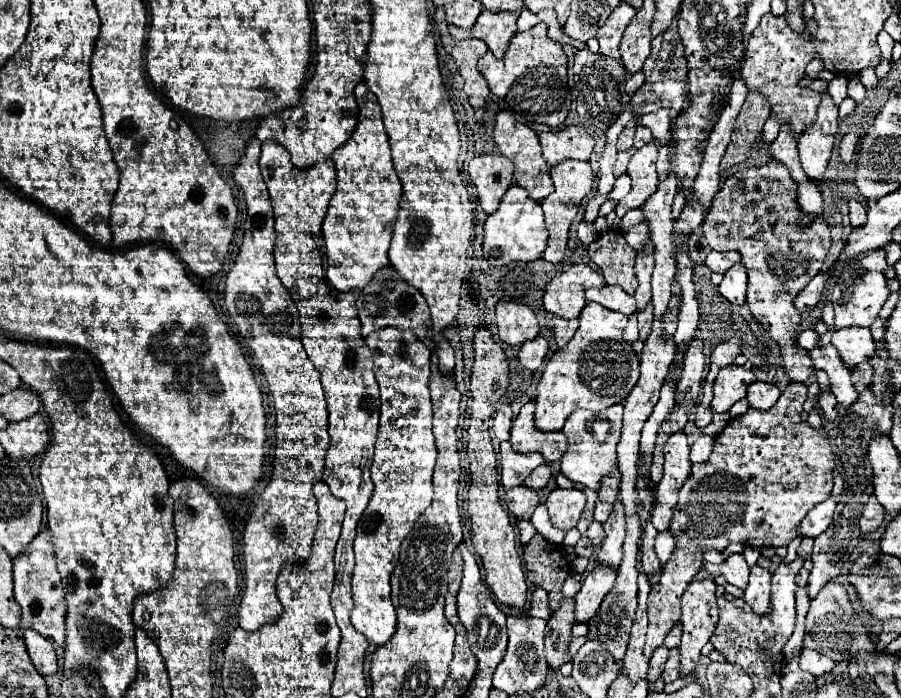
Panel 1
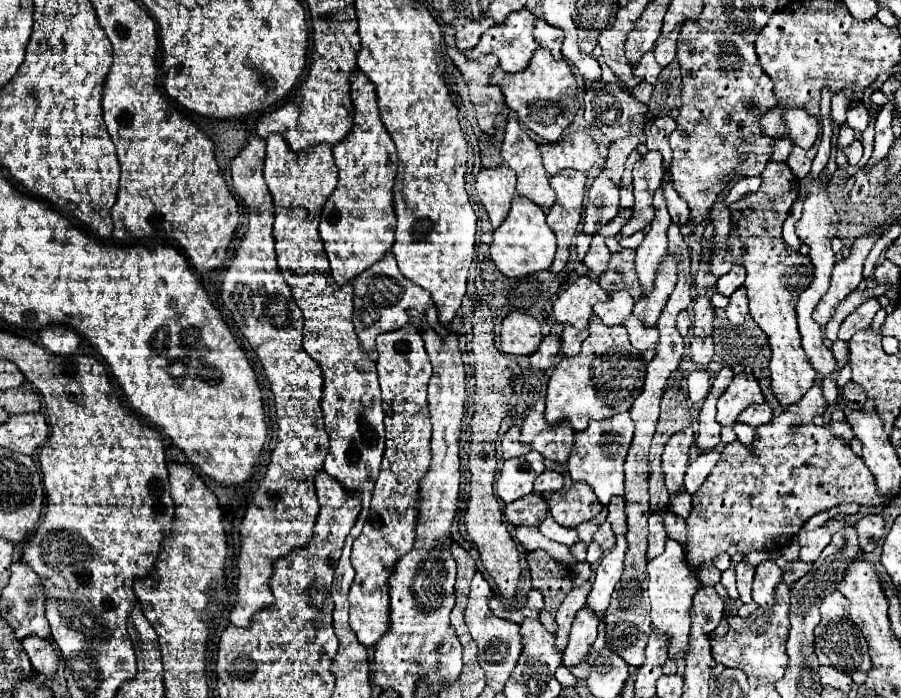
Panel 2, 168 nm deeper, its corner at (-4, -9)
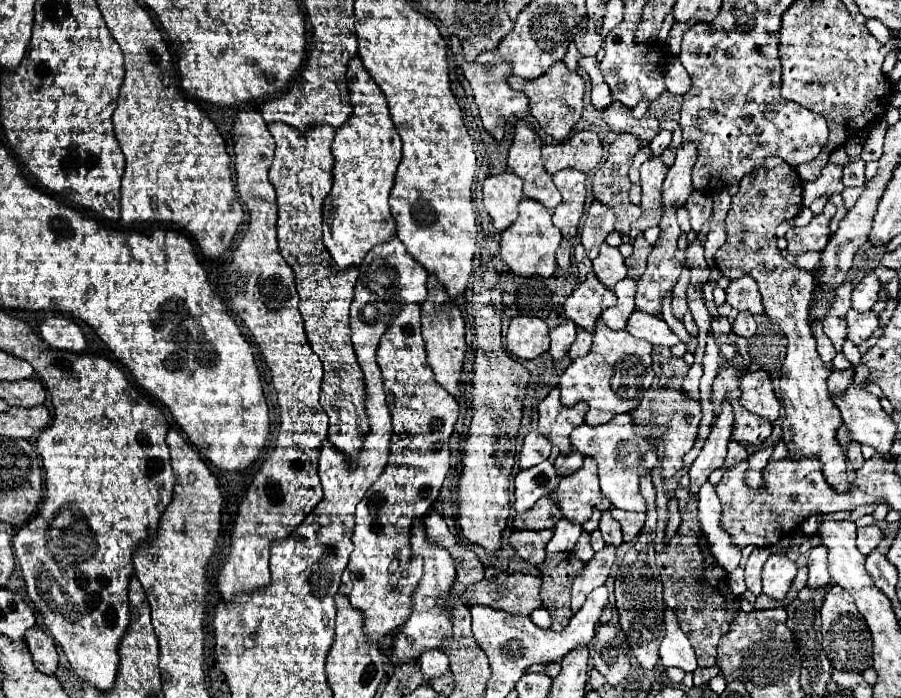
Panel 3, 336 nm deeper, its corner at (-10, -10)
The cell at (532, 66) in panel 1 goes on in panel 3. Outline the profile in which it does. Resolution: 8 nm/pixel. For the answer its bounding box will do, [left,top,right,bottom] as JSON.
[508,61,584,141]

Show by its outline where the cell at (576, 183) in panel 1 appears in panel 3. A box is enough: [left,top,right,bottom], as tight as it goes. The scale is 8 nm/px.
[554,169,586,269]

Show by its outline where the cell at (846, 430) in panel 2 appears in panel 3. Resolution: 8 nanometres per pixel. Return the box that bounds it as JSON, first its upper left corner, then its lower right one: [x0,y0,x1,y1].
[846,441,864,469]

